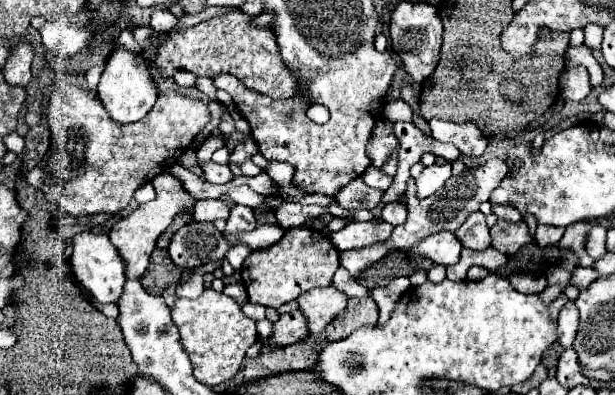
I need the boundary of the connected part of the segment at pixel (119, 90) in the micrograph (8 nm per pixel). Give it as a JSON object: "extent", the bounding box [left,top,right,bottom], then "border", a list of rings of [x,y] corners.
{"extent":[98,46,158,124],"border":[[[118,46],[108,56],[108,60],[104,64],[100,84],[98,84],[98,98],[106,106],[110,118],[114,118],[120,124],[142,120],[148,114],[148,110],[154,106],[156,96],[158,96],[156,78],[150,72],[148,60],[140,52],[134,52],[130,48]]]}

